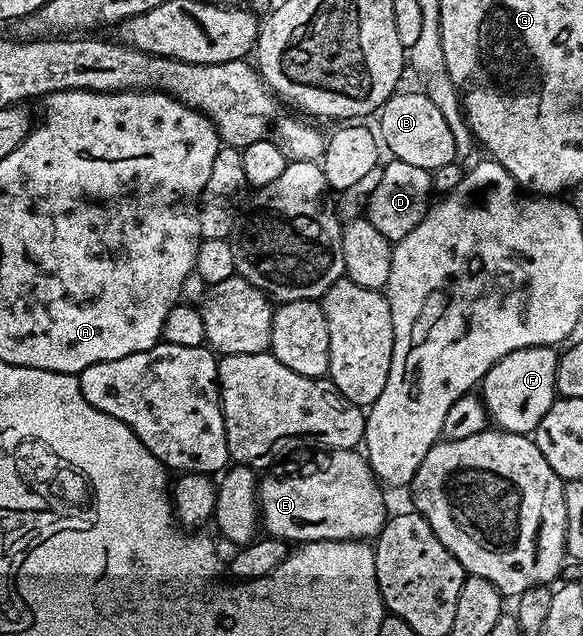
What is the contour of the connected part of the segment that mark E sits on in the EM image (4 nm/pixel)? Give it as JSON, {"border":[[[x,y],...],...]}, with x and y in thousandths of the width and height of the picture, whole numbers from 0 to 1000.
{"border":[[[566,706],[549,717],[545,725],[520,733],[516,744],[446,752],[444,819],[453,836],[491,854],[645,846],[664,818],[662,770],[642,747],[624,711]]]}

